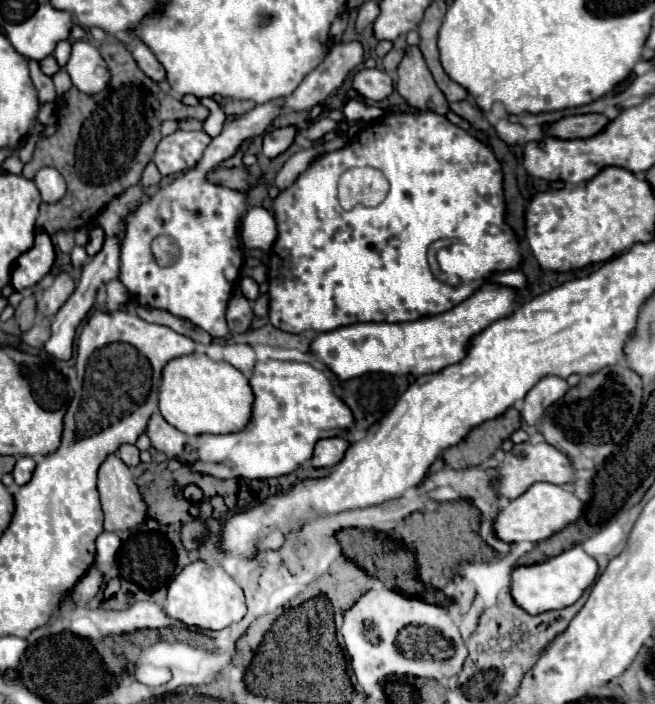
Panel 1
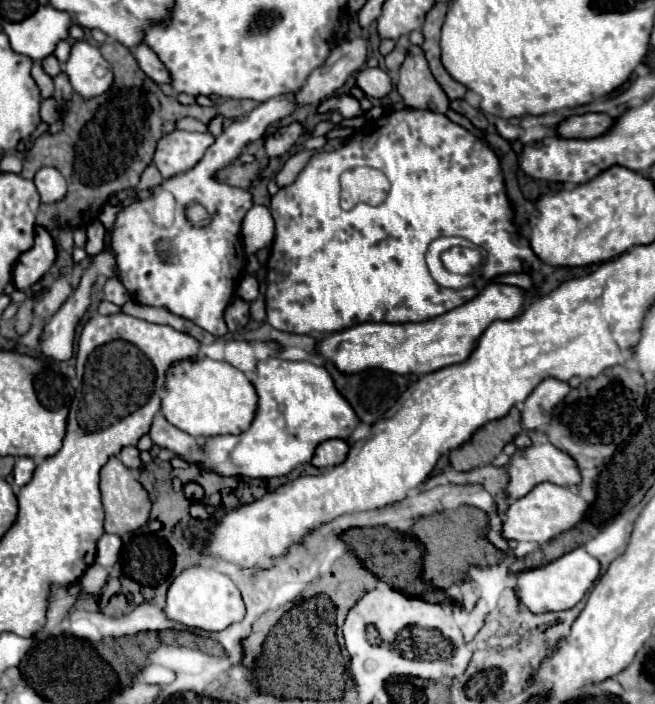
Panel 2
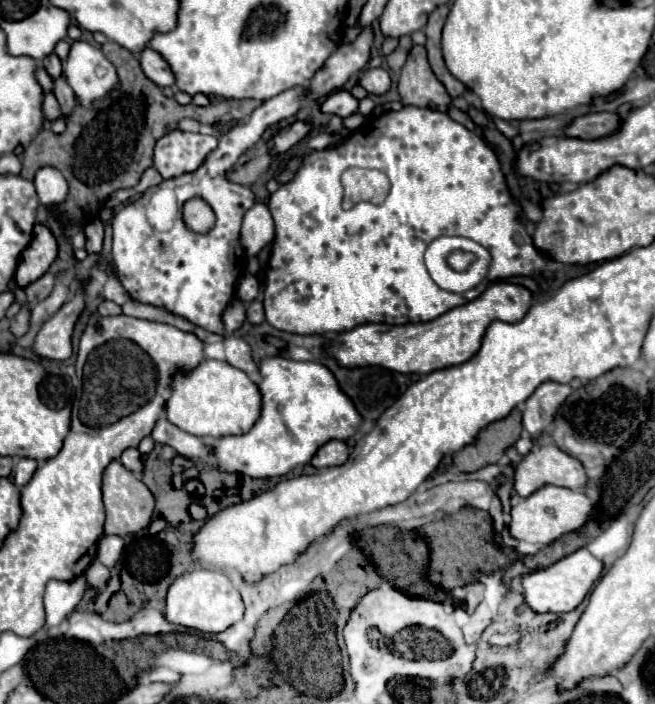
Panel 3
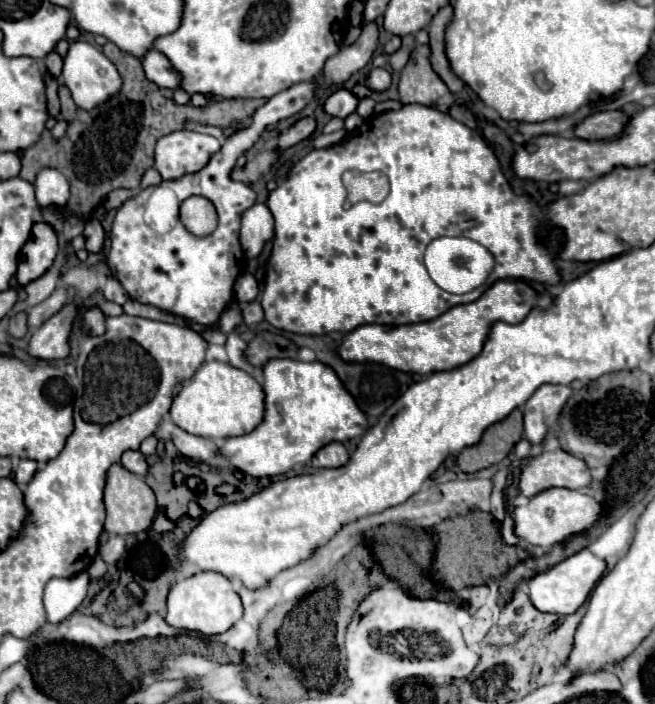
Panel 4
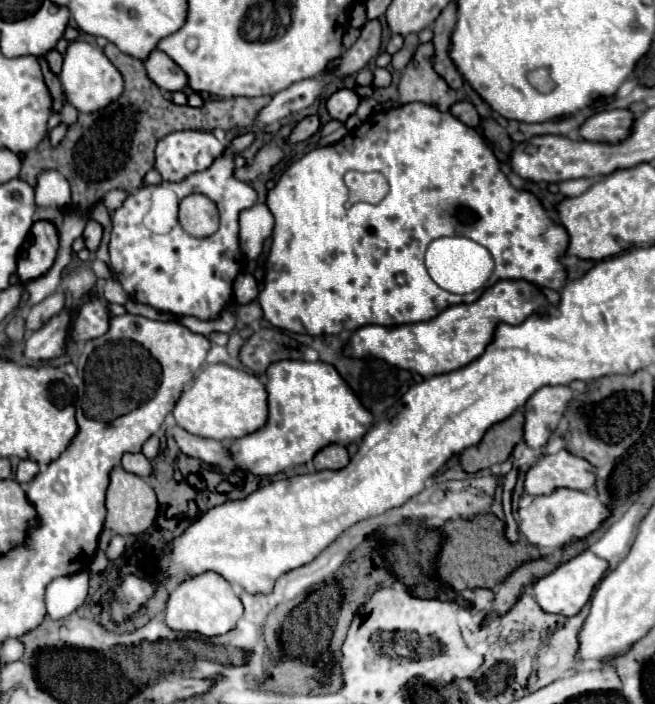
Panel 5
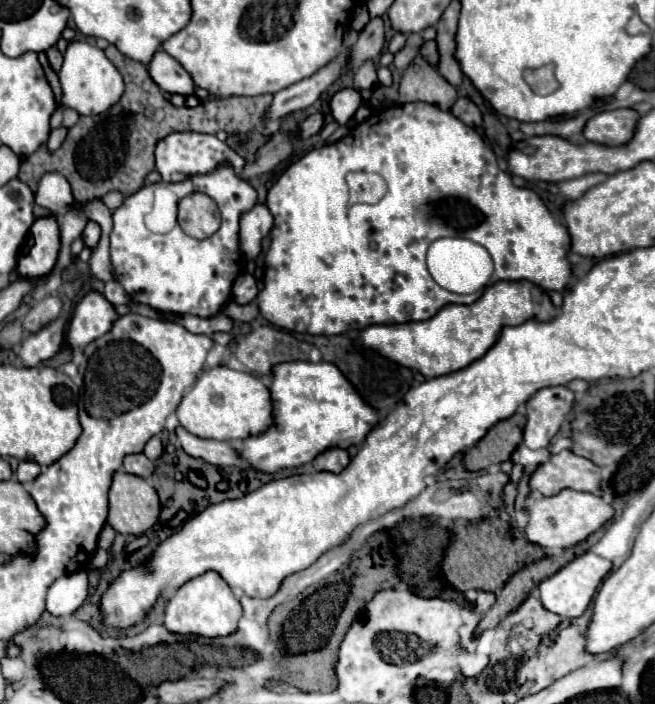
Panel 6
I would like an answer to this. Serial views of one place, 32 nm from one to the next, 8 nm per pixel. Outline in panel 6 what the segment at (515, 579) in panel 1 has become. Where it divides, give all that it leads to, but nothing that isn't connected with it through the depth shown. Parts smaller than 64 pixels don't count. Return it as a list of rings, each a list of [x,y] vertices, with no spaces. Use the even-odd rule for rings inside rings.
[[[586,552],[578,558],[574,558],[570,564],[566,564],[560,572],[556,572],[554,576],[546,578],[544,582],[540,582],[538,592],[540,592],[540,602],[544,604],[544,608],[548,608],[554,614],[560,614],[564,618],[578,618],[586,612],[588,604],[592,602],[600,582],[604,580],[604,576],[612,570],[612,562],[606,558],[596,556],[594,552]]]

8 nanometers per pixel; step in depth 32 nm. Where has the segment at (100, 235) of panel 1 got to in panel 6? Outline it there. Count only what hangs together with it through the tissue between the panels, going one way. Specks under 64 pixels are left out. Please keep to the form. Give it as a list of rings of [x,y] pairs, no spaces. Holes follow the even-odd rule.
[[[90,220],[90,222],[86,224],[84,232],[82,232],[82,240],[84,240],[84,244],[86,244],[88,248],[96,248],[96,244],[98,244],[98,240],[100,240],[100,226]]]

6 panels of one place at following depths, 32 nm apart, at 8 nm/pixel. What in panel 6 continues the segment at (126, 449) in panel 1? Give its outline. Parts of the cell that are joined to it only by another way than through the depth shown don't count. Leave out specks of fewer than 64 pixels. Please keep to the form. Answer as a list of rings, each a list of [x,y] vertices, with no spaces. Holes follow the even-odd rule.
[[[130,454],[124,458],[124,472],[150,480],[154,474],[154,462],[148,460],[144,454]]]

